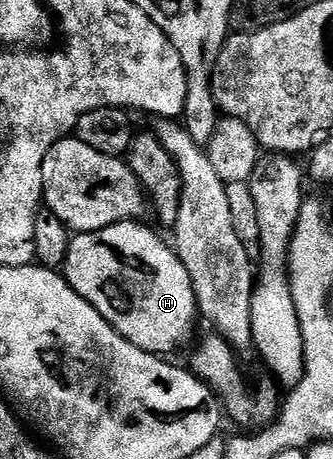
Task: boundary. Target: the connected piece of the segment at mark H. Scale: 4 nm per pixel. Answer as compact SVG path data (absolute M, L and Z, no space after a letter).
M120 221L94 233L77 233L69 242L63 276L78 295L87 299L87 303L91 303L91 307L95 307L95 311L99 311L99 315L123 335L123 339L148 353L169 355L172 349L188 343L193 324L199 321L195 291L191 275L187 275L187 267L183 267L176 252L168 244L165 246L147 226L137 224L141 223Z

